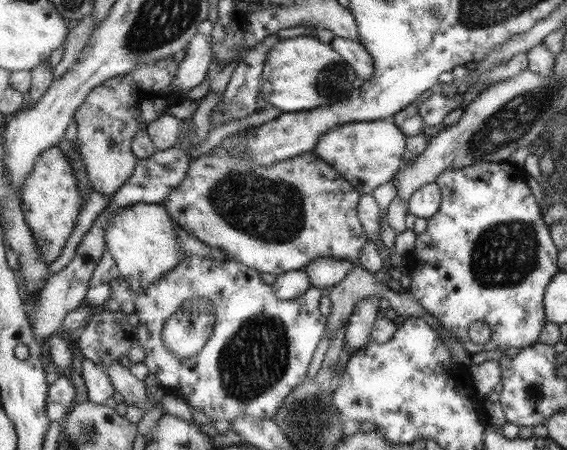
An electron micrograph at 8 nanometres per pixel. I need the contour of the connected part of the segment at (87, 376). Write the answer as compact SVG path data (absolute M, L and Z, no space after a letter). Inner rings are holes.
M86 359L83 362L82 373L89 394L88 400L95 404L106 405L106 402L114 396L115 390L106 368Z

